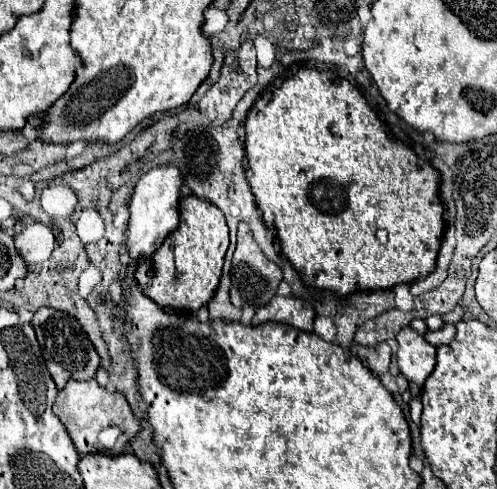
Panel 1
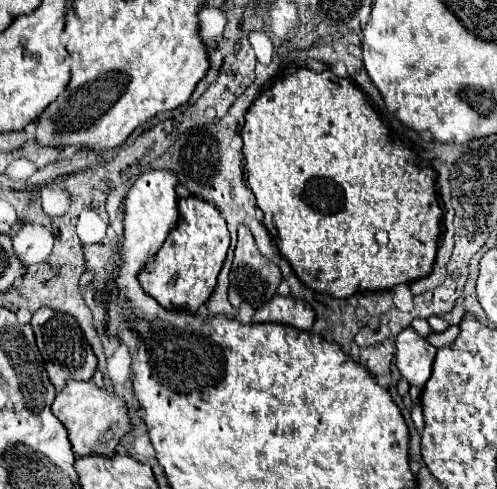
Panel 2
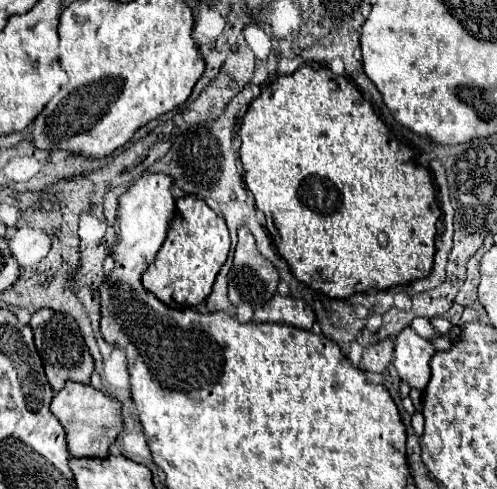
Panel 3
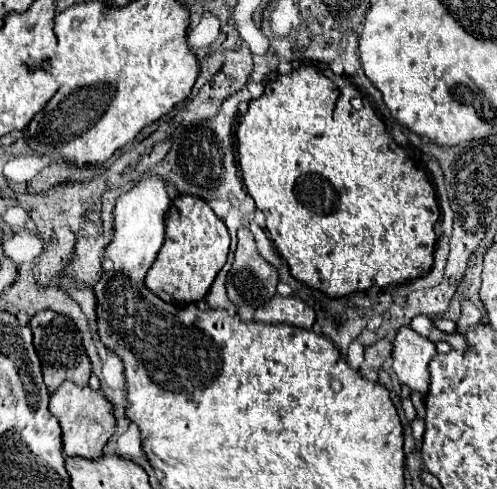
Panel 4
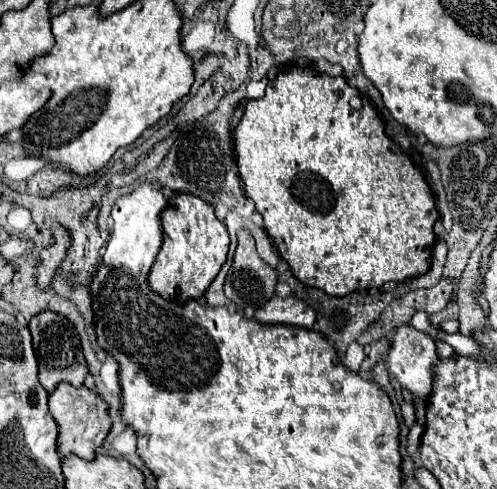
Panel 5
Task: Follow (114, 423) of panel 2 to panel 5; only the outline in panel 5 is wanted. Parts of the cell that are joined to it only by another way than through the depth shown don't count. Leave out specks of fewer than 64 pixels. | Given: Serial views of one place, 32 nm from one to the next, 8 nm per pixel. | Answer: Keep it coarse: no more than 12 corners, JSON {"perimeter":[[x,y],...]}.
{"perimeter":[[62,382],[48,408],[60,454],[94,460],[112,428],[108,404]]}

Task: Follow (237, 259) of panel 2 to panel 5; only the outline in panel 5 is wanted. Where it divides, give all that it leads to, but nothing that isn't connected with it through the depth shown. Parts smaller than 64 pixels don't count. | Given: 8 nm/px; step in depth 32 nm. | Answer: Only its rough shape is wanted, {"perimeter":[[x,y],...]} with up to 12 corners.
{"perimeter":[[238,232],[224,292],[238,308],[260,308],[278,274]]}

